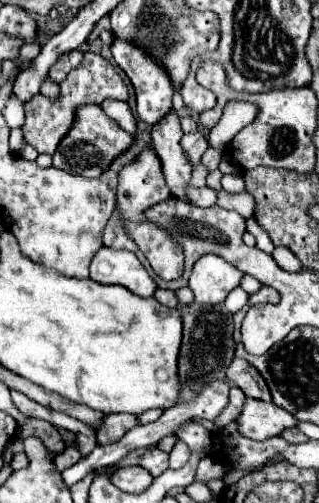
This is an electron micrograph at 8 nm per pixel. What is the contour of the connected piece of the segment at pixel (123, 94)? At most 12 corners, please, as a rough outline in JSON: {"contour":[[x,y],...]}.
{"contour":[[102,55],[60,83],[60,97],[32,97],[22,127],[38,153],[54,153],[82,105],[128,101]]}

